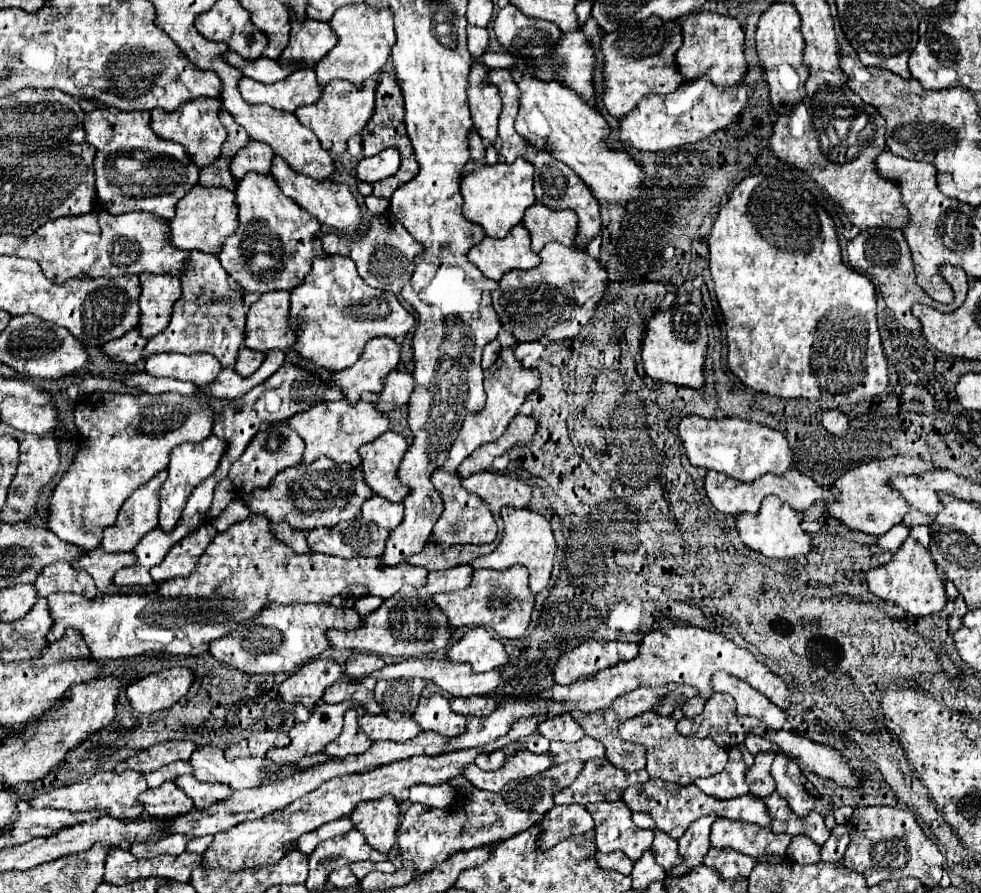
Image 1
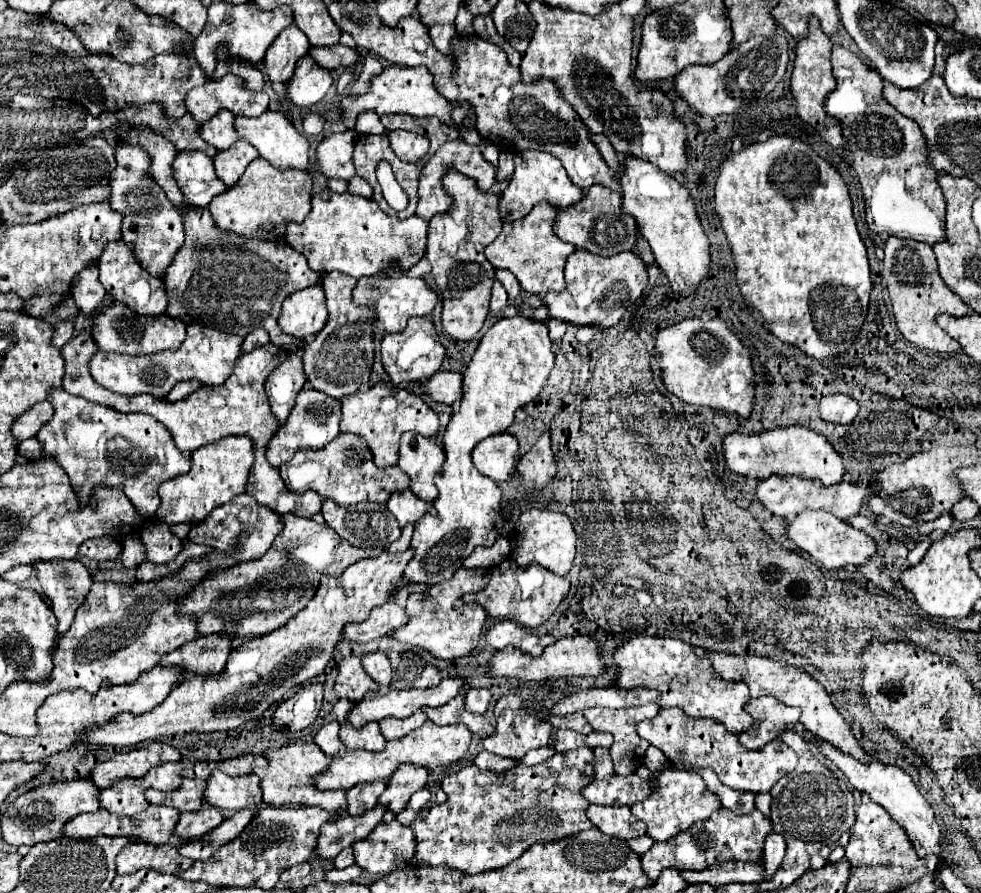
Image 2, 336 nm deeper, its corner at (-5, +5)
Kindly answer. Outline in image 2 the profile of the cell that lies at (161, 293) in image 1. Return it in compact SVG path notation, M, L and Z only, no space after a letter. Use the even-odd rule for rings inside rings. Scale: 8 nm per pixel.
M120 142L116 146L116 168L110 174L110 206L112 210L124 216L122 220L122 240L134 244L134 252L142 266L156 266L146 268L152 276L164 276L168 264L172 262L174 254L178 252L180 244L184 242L184 224L182 214L176 206L166 198L164 190L156 184L156 180L148 174L152 158L140 144L126 144Z

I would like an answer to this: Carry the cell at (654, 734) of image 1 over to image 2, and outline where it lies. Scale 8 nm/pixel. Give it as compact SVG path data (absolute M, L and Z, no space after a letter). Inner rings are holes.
M664 708L652 720L640 722L638 734L652 746L660 748L674 766L692 766L696 770L702 766L710 766L714 768L714 772L718 772L720 780L726 786L744 792L770 792L770 788L782 776L794 772L798 764L796 752L782 740L774 740L760 750L746 750L740 744L738 736L728 732L724 724L716 720L686 716L680 708Z

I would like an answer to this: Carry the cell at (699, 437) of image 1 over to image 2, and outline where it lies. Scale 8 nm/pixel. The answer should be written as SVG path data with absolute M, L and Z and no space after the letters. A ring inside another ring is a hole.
M804 426L772 428L760 434L738 434L738 432L728 434L724 438L724 456L732 472L738 472L754 480L800 474L804 478L818 478L824 486L834 486L842 482L846 474L842 456L834 450L834 446L826 440L826 436Z

